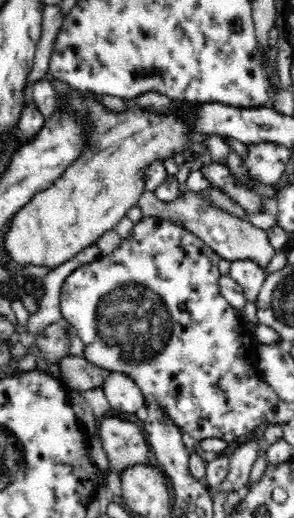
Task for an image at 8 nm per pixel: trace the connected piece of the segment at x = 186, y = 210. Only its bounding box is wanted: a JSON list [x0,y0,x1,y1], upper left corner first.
[137,189,277,268]

